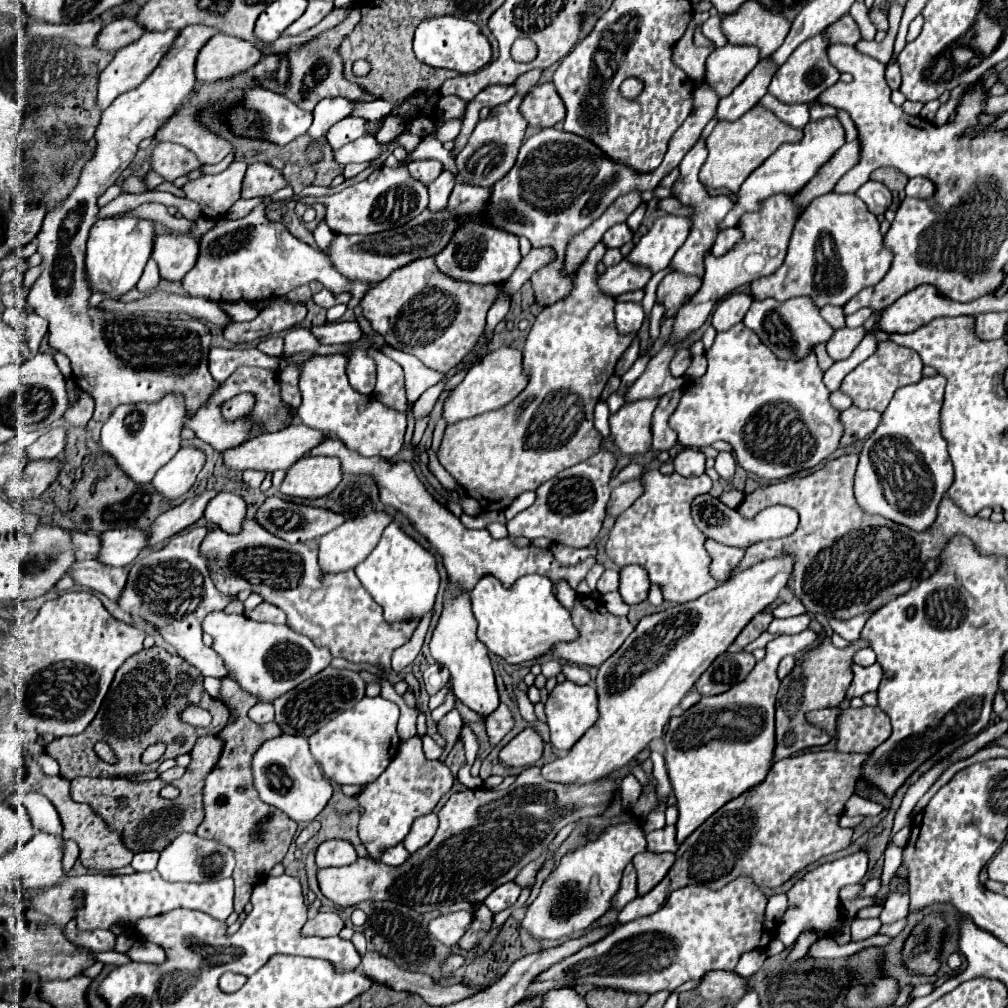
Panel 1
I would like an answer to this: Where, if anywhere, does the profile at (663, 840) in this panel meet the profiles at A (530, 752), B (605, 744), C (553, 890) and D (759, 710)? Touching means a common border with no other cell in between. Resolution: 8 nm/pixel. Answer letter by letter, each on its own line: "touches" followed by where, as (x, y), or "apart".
A: apart
B: apart
C: touches (645, 840)
D: touches (675, 835)

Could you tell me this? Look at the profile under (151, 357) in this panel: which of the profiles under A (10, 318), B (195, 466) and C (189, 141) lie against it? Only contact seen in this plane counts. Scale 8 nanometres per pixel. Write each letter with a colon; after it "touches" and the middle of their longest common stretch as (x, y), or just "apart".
A: touches (42, 317)
B: apart
C: touches (159, 128)

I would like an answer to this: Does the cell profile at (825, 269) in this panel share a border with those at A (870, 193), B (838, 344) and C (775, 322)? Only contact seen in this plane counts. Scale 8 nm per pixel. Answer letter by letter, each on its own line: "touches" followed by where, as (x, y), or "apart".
A: touches (865, 205)
B: apart
C: touches (789, 299)

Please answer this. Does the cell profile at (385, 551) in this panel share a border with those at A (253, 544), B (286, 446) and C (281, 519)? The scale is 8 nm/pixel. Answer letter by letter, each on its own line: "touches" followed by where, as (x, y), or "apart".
A: touches (378, 603)
B: apart
C: apart

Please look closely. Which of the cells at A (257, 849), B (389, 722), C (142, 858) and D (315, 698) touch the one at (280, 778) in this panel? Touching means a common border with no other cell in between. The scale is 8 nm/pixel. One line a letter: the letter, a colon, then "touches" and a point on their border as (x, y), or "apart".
A: touches (256, 787)
B: touches (319, 764)
C: apart
D: touches (296, 735)

